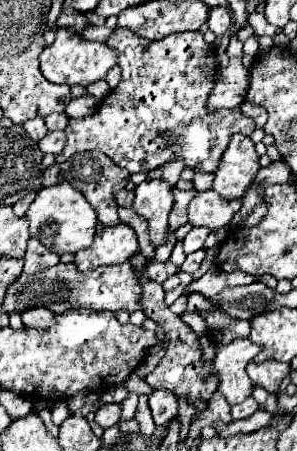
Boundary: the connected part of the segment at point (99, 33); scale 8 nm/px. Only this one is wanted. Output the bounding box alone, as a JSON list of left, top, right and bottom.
[81,25,113,41]

